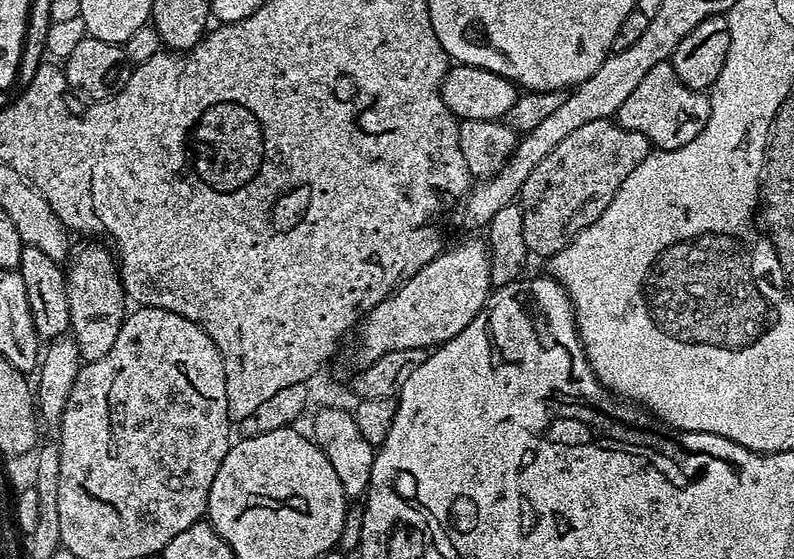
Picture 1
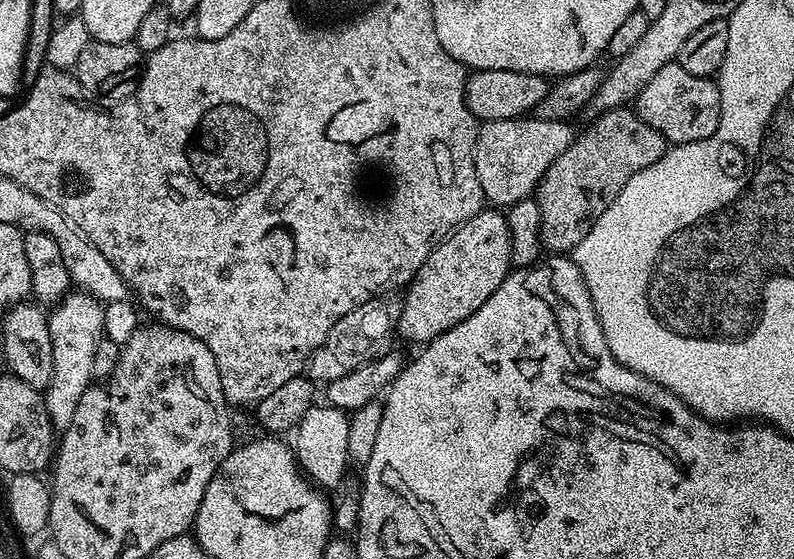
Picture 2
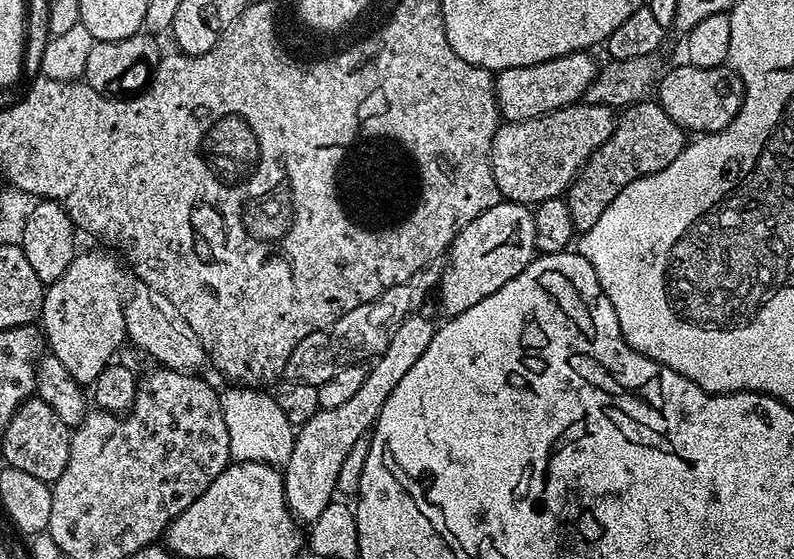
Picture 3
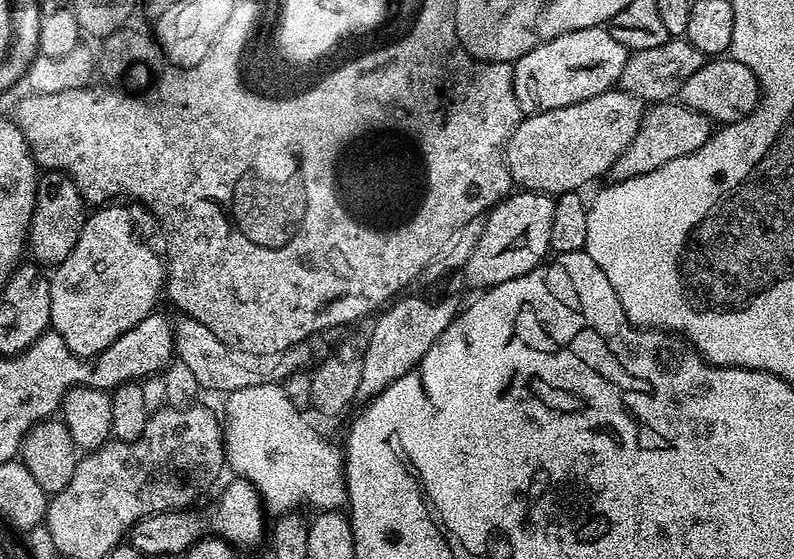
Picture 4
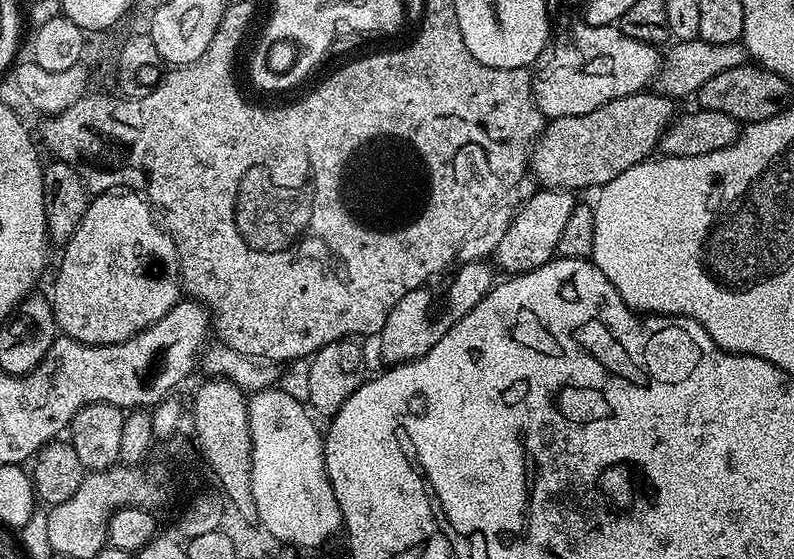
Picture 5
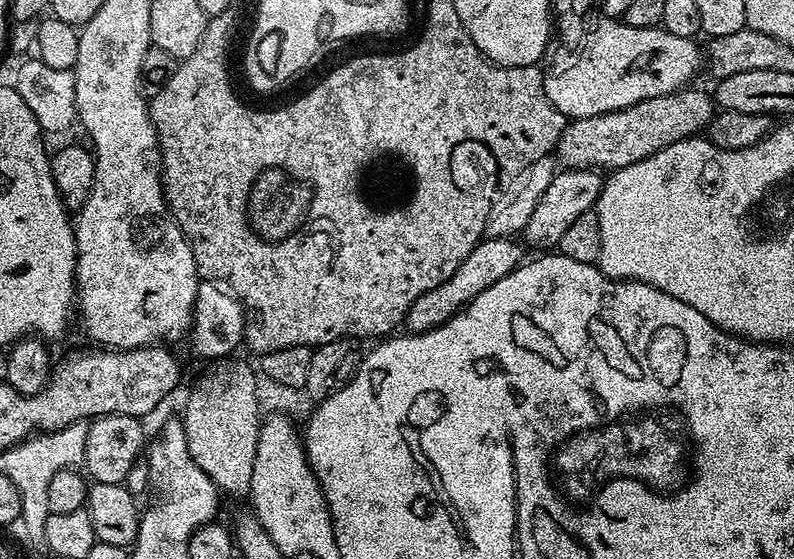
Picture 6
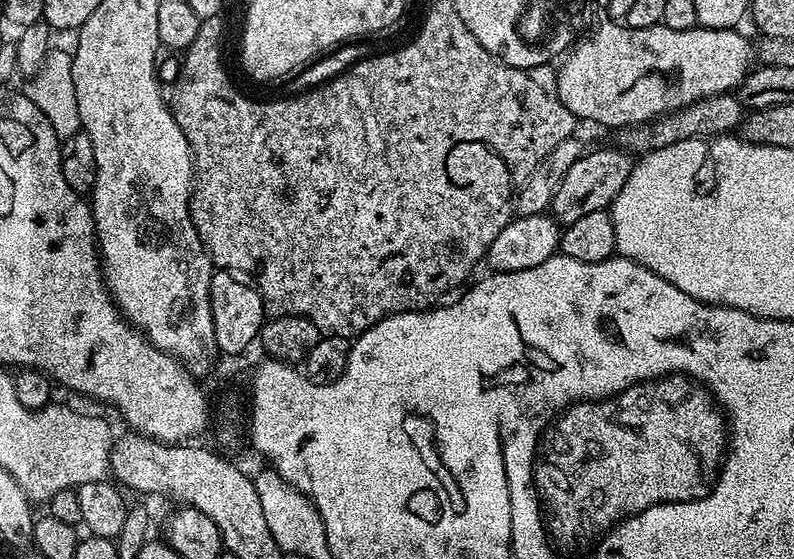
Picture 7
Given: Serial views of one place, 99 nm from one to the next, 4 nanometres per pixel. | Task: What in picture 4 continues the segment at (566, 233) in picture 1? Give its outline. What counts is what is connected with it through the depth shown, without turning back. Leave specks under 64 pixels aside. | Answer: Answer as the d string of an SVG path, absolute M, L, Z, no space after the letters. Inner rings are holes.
M683 102L653 104L645 111L644 121L634 142L612 167L611 179L616 182L629 180L658 170L666 166L666 162L674 162L674 158L686 158L686 154L694 154L694 150L702 150L702 146L706 146L713 131L713 121L709 120L706 114L686 107Z

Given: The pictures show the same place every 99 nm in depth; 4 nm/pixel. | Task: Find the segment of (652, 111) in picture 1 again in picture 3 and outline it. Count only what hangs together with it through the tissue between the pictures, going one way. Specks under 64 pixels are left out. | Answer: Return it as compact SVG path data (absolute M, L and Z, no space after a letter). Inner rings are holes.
M681 62L680 65L677 66L677 68L672 68L669 70L668 73L661 75L658 80L658 87L655 89L654 96L655 99L660 104L662 110L665 112L665 114L671 118L674 122L678 122L678 126L680 128L683 128L685 133L688 134L707 134L710 132L720 132L727 126L728 123L732 121L732 117L736 116L738 114L738 110L740 109L740 103L744 100L744 88L739 84L738 82L733 83L732 93L728 96L728 76L730 80L730 72L727 67L721 66L718 68L699 68L698 66L694 66L693 64L689 64L687 62Z

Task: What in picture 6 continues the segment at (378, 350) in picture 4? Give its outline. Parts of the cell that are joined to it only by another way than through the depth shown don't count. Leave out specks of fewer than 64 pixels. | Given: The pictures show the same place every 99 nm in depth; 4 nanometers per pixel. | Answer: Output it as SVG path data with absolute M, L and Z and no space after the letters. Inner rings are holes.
M487 237L481 240L478 246L474 246L474 250L466 258L466 262L462 262L462 266L458 266L458 270L454 270L454 274L449 280L442 282L434 290L422 294L418 298L418 302L414 302L414 306L410 306L410 310L404 315L407 331L412 334L429 332L431 328L445 324L478 294L482 294L482 290L494 286L494 282L506 278L506 274L510 274L525 263L526 255L524 256L523 247L525 248L525 245L516 238Z

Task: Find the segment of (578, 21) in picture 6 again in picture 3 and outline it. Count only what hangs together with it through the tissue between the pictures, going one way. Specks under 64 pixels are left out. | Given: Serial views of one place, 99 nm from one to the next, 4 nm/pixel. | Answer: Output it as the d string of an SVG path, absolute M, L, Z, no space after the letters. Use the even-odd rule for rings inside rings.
M587 51L571 52L534 66L499 69L494 76L494 91L501 117L508 122L522 122L577 103L596 79L598 71L598 64L588 56L591 55Z

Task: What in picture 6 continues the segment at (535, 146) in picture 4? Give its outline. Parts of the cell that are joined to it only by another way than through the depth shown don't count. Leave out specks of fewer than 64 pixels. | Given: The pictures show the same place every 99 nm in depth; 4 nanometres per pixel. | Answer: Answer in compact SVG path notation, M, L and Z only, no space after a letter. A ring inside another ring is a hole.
M689 86L658 98L646 98L646 102L638 102L622 110L594 114L565 123L554 156L568 170L625 168L634 162L642 162L642 158L650 158L650 154L658 154L658 150L666 150L666 146L674 146L674 142L699 137L717 111L717 105L709 93L707 96L699 92L696 86Z

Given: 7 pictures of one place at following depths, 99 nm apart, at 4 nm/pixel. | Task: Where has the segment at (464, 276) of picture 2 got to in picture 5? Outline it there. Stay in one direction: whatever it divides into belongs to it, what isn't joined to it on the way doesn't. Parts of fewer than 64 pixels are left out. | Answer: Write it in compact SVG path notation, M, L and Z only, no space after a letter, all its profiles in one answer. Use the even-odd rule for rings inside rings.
M558 188L537 190L530 199L519 205L509 229L495 250L495 267L499 271L501 268L504 274L519 274L534 270L553 259L556 256L558 237L566 227L566 218L570 218L570 210L574 210L578 203L577 197L572 196L575 195L571 191Z

